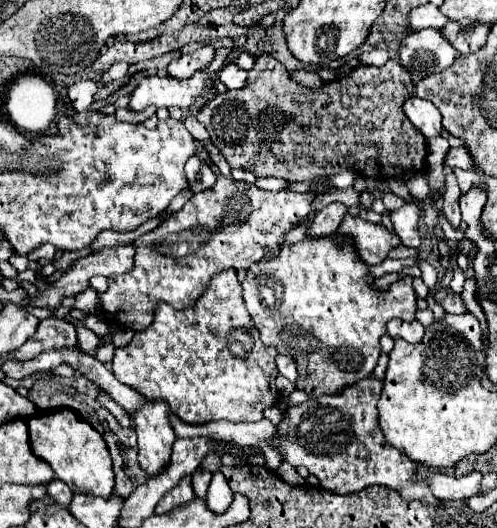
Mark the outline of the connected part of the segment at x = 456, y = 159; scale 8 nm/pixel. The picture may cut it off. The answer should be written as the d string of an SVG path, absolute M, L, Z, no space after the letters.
M452 147L446 155L446 165L448 167L460 167L460 169L476 169L474 167L474 157L466 147Z

